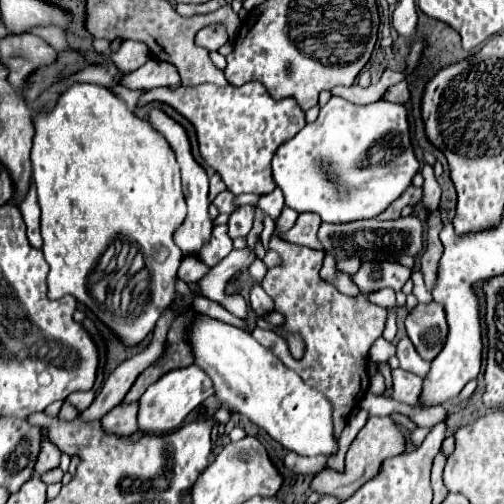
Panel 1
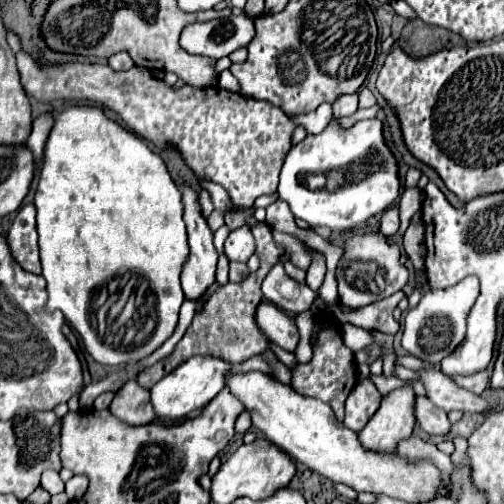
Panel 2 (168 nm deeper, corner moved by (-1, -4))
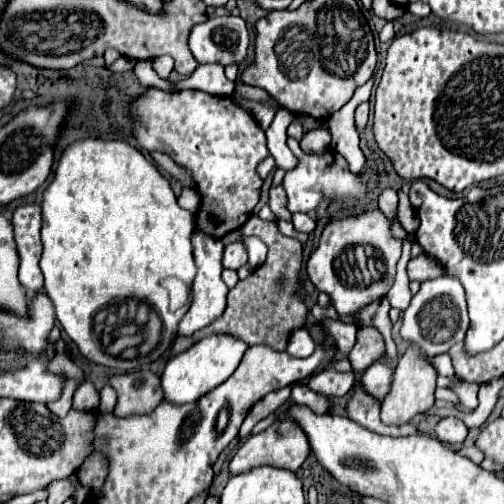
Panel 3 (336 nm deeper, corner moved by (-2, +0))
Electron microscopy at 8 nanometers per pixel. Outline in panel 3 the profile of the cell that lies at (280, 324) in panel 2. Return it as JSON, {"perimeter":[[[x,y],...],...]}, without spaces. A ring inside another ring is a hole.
{"perimeter":[[[299,329],[299,331],[295,331],[295,335],[291,335],[289,347],[287,347],[289,355],[309,357],[309,355],[313,355],[313,351],[315,351],[315,341],[307,329]]]}

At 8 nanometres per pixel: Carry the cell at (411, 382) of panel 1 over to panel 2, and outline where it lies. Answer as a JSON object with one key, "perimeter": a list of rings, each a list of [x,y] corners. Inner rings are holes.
{"perimeter":[[[416,395],[414,401],[414,415],[418,425],[428,433],[428,435],[442,435],[450,431],[450,421],[442,409],[430,403],[428,397]]]}

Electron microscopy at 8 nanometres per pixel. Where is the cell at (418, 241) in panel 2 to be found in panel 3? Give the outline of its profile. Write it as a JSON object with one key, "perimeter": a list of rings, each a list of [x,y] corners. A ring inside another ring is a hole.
{"perimeter":[[[398,190],[398,211],[397,217],[401,227],[407,231],[407,233],[415,233],[417,231],[417,225],[419,225],[419,219],[416,217],[415,210],[411,207],[409,196]]]}

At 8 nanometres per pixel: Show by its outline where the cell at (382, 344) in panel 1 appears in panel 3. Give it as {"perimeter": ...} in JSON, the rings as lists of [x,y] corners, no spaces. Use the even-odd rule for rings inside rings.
{"perimeter":[[[461,381],[459,383],[450,385],[449,388],[451,388],[451,390],[457,394],[460,403],[464,407],[470,410],[474,410],[477,408],[479,390],[478,384]]]}

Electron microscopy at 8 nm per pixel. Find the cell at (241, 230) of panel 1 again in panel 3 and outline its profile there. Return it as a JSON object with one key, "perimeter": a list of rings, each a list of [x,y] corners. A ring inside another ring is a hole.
{"perimeter":[[[231,243],[225,247],[225,255],[223,255],[223,267],[225,269],[239,269],[247,263],[247,251],[241,243]]]}

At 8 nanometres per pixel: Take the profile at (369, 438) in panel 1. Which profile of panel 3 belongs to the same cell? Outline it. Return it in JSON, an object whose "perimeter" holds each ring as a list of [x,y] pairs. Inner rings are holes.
{"perimeter":[[[411,345],[395,367],[395,379],[393,379],[391,391],[387,393],[387,397],[381,405],[381,421],[385,425],[403,425],[413,415],[429,409],[435,403],[435,389],[437,389],[435,381],[437,381],[437,369],[429,363],[429,357],[423,355],[423,351],[419,351],[419,347]]]}

